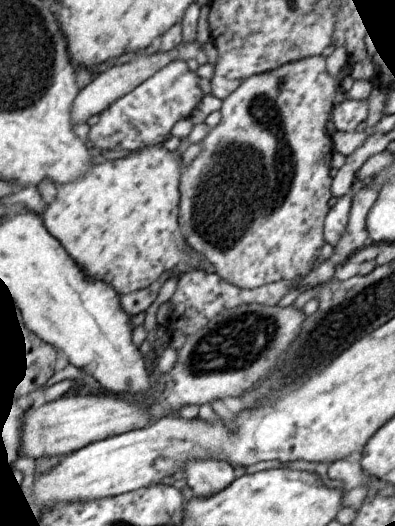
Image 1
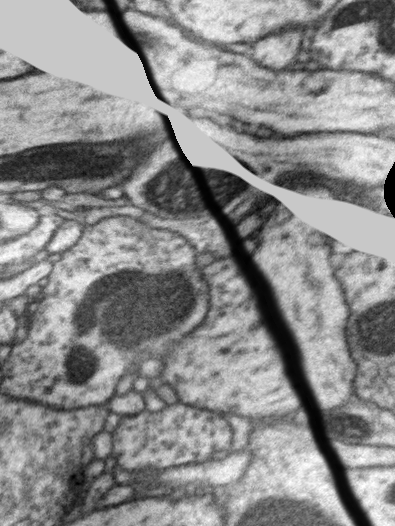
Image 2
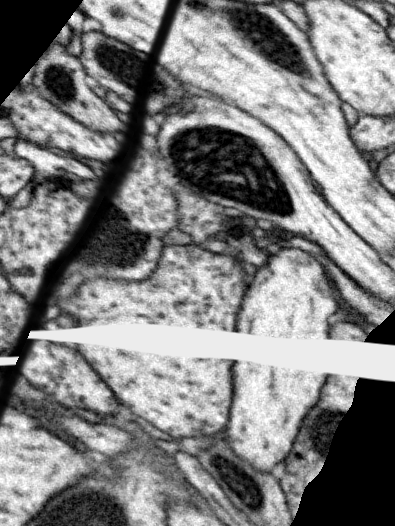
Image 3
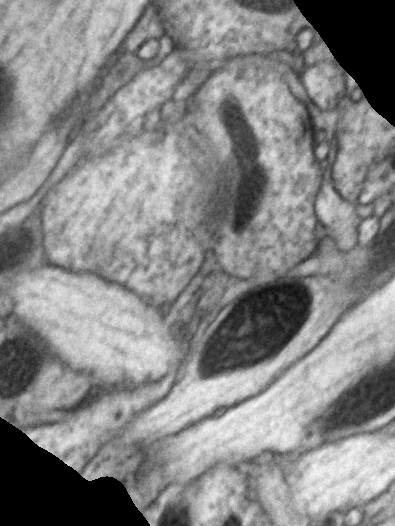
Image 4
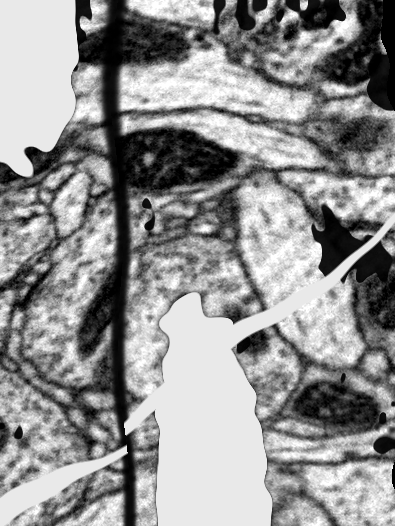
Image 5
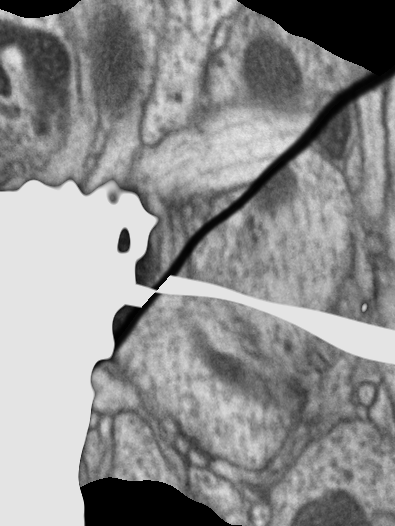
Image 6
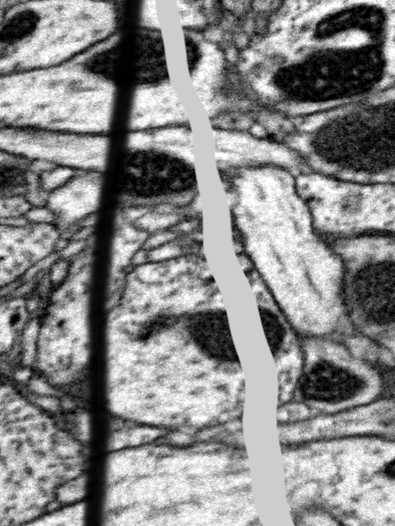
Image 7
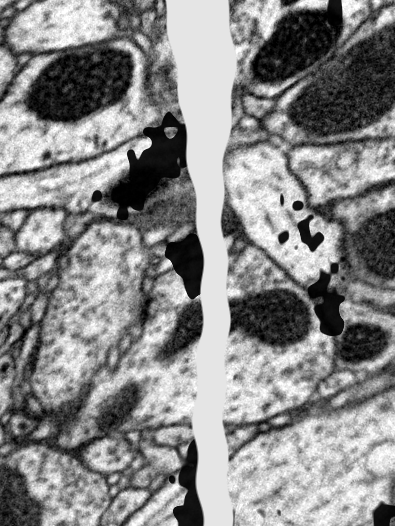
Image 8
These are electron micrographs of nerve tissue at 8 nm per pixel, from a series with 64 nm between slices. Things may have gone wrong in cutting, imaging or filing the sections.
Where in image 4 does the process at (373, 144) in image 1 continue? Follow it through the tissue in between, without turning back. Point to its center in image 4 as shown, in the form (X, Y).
(326, 122)

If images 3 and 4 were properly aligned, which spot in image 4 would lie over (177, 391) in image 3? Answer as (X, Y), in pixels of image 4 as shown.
(87, 223)

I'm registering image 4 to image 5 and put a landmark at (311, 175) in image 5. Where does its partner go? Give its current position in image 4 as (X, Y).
(147, 405)

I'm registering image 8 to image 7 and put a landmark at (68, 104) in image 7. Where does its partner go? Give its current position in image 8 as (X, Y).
(7, 149)

